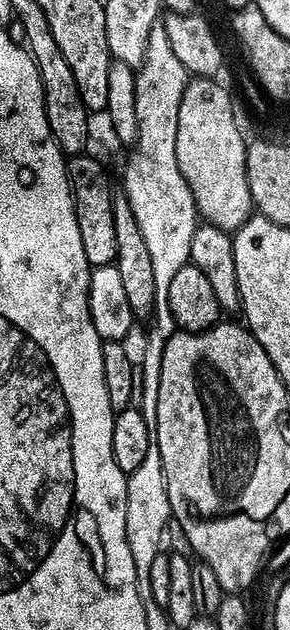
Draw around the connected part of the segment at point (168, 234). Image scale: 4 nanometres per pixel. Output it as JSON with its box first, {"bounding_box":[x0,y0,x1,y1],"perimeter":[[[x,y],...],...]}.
{"bounding_box":[123,24,199,432],"perimeter":[[[158,24],[151,28],[151,36],[147,36],[147,52],[136,71],[137,83],[135,84],[135,116],[139,116],[139,132],[137,141],[132,147],[133,155],[125,166],[125,183],[123,189],[127,200],[131,204],[131,212],[135,212],[135,221],[139,223],[139,229],[143,232],[143,240],[147,244],[147,252],[151,256],[151,269],[155,272],[155,304],[153,313],[148,319],[149,335],[145,338],[145,351],[139,358],[139,365],[143,370],[142,386],[139,393],[142,396],[140,407],[143,420],[147,420],[147,428],[150,432],[157,428],[157,401],[159,400],[159,372],[163,364],[163,348],[165,341],[175,333],[175,323],[169,311],[169,289],[171,279],[179,268],[190,265],[191,236],[195,236],[199,225],[197,205],[193,199],[191,188],[179,170],[179,160],[175,158],[175,132],[179,132],[179,102],[183,100],[187,72],[175,52],[171,52],[171,44],[167,37],[167,28]]]}

